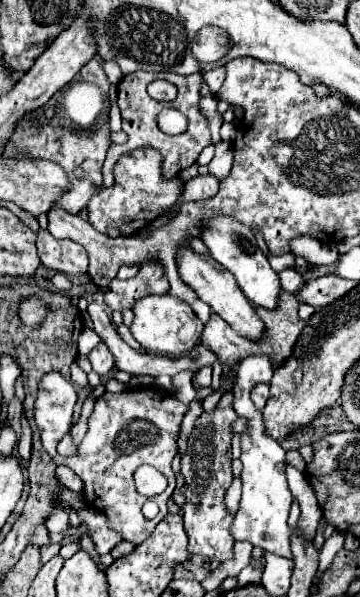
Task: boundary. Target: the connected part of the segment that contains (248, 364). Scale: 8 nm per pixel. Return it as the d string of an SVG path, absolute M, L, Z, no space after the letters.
M247 357L239 363L239 371L235 373L235 387L231 389L233 393L233 407L237 417L247 419L247 429L241 433L241 457L239 461L243 463L241 471L241 483L243 483L243 495L239 503L239 511L235 515L231 535L235 541L247 539L255 547L261 547L263 551L281 555L291 559L291 549L289 549L289 509L291 509L291 491L287 485L285 477L285 449L267 435L265 423L261 419L261 411L255 409L251 403L251 387L255 383L269 383L273 375L273 365L269 357Z

